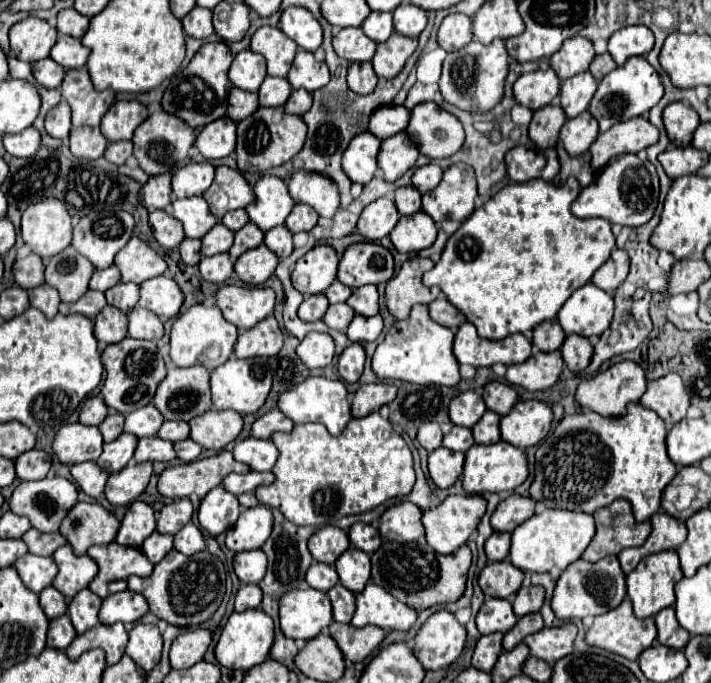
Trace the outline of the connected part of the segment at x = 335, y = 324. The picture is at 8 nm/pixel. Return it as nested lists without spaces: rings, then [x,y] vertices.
[[[339,303],[339,305],[329,305],[323,321],[325,321],[325,325],[331,327],[331,329],[345,331],[353,317],[355,317],[355,311],[353,311],[347,303]]]

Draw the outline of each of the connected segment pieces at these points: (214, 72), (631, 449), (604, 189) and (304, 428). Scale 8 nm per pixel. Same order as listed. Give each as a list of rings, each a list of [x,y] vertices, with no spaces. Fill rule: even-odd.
[[[225,43],[201,45],[195,57],[189,61],[189,65],[171,77],[161,101],[163,111],[181,117],[193,129],[201,129],[207,123],[223,117],[227,113],[227,93],[233,87],[227,77],[231,61],[233,55]]]
[[[629,403],[627,405],[627,413],[621,415],[621,417],[601,417],[593,411],[587,411],[587,413],[573,413],[573,415],[565,415],[561,419],[561,423],[555,427],[553,433],[549,433],[537,447],[537,453],[535,453],[535,479],[531,483],[531,497],[535,501],[543,501],[549,509],[567,509],[567,511],[583,511],[583,513],[595,513],[595,509],[599,507],[605,507],[605,505],[611,505],[615,499],[627,499],[631,501],[633,505],[633,515],[637,521],[647,521],[653,513],[659,511],[661,507],[661,493],[663,489],[673,481],[675,473],[677,473],[677,467],[675,463],[669,459],[667,455],[667,449],[665,449],[665,437],[667,437],[667,427],[663,425],[663,421],[657,417],[655,411],[651,409],[643,409],[639,403]]]
[[[625,153],[609,161],[605,169],[599,171],[595,181],[579,193],[579,197],[571,205],[571,213],[579,219],[601,217],[609,223],[619,223],[623,227],[639,227],[653,217],[657,201],[659,179],[655,167],[649,161],[641,161],[633,153]]]
[[[375,411],[363,419],[351,419],[349,425],[337,437],[329,435],[321,423],[303,423],[295,425],[291,433],[275,433],[271,439],[281,453],[273,467],[275,481],[271,485],[261,485],[255,489],[257,501],[261,505],[279,509],[285,515],[285,519],[295,525],[323,527],[331,525],[341,517],[371,511],[377,505],[385,503],[387,499],[409,495],[415,485],[413,457],[401,435],[393,433],[391,437],[385,437],[385,433],[391,429],[393,429],[391,421],[383,419]]]

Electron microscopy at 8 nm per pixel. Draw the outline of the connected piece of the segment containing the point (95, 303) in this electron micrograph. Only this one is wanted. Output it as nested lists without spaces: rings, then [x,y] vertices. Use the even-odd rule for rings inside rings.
[[[87,291],[79,301],[75,303],[61,303],[59,313],[61,315],[71,315],[71,313],[81,313],[89,319],[95,319],[97,313],[107,305],[105,295],[101,291]]]

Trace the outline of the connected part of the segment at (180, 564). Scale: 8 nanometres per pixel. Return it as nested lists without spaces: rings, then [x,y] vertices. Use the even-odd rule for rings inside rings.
[[[173,549],[161,563],[155,565],[149,577],[141,579],[133,575],[127,581],[133,593],[139,593],[147,599],[149,611],[153,615],[181,629],[197,627],[207,621],[217,611],[225,595],[225,567],[209,551],[197,553],[195,557],[187,557]]]

